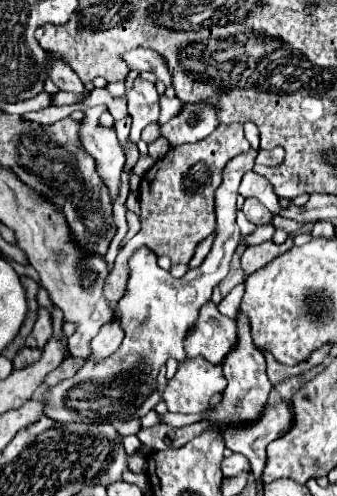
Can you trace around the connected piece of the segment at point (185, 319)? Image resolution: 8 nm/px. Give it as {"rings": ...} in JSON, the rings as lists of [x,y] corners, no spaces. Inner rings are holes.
{"rings":[[[249,149],[247,153],[241,153],[229,161],[229,165],[223,169],[223,183],[215,193],[217,239],[211,253],[197,269],[191,269],[185,277],[175,279],[169,271],[157,265],[157,255],[149,253],[149,249],[137,249],[137,253],[129,257],[129,289],[117,305],[121,311],[119,325],[125,331],[121,347],[103,361],[89,359],[85,367],[79,369],[71,379],[51,387],[51,393],[45,399],[47,417],[59,423],[127,421],[151,395],[151,379],[157,377],[161,365],[165,365],[169,357],[185,357],[183,339],[187,331],[195,323],[201,305],[211,299],[213,287],[229,273],[229,261],[241,235],[239,225],[235,223],[237,187],[243,173],[253,169],[255,157],[257,151]]]}

